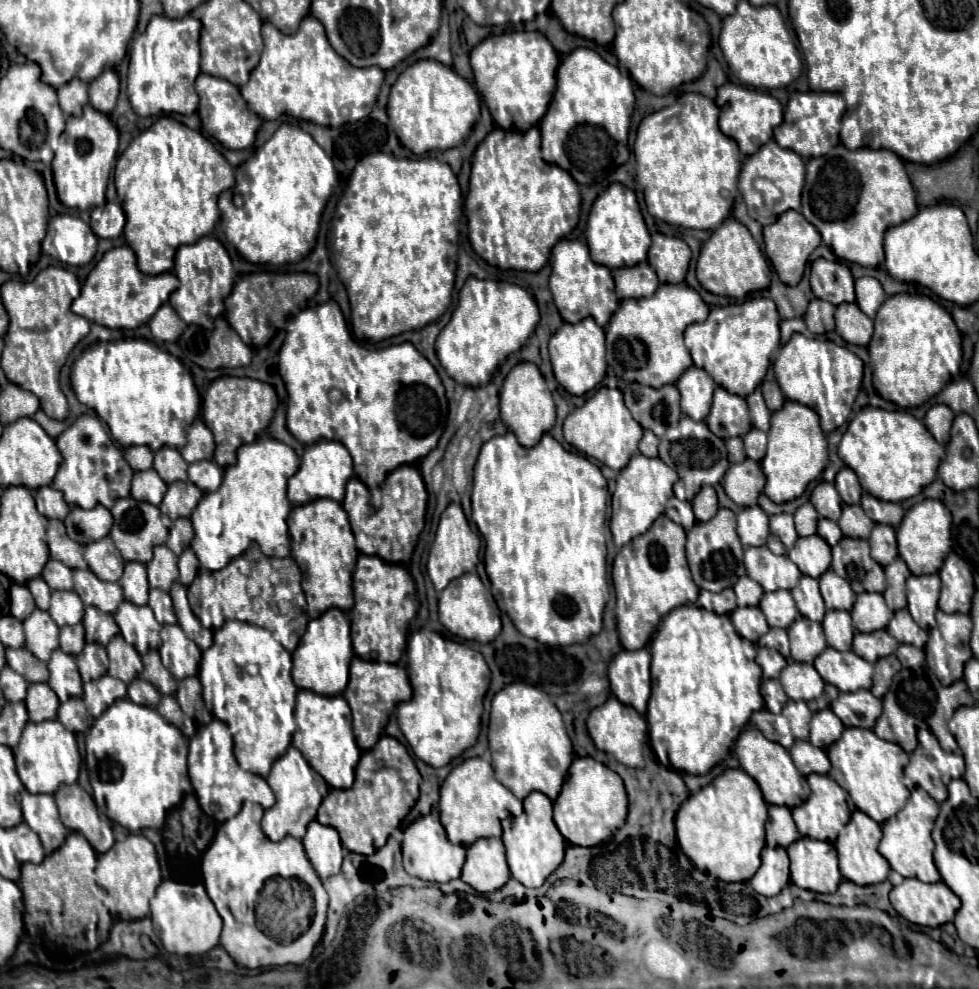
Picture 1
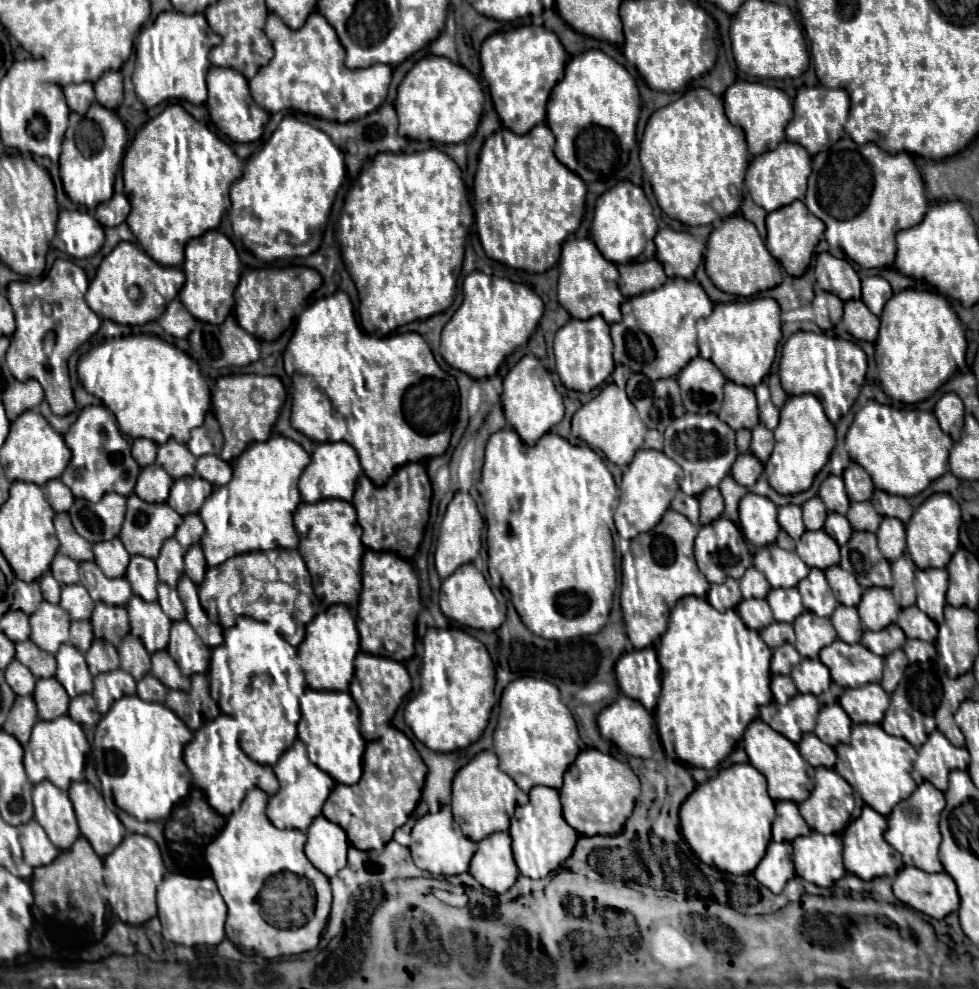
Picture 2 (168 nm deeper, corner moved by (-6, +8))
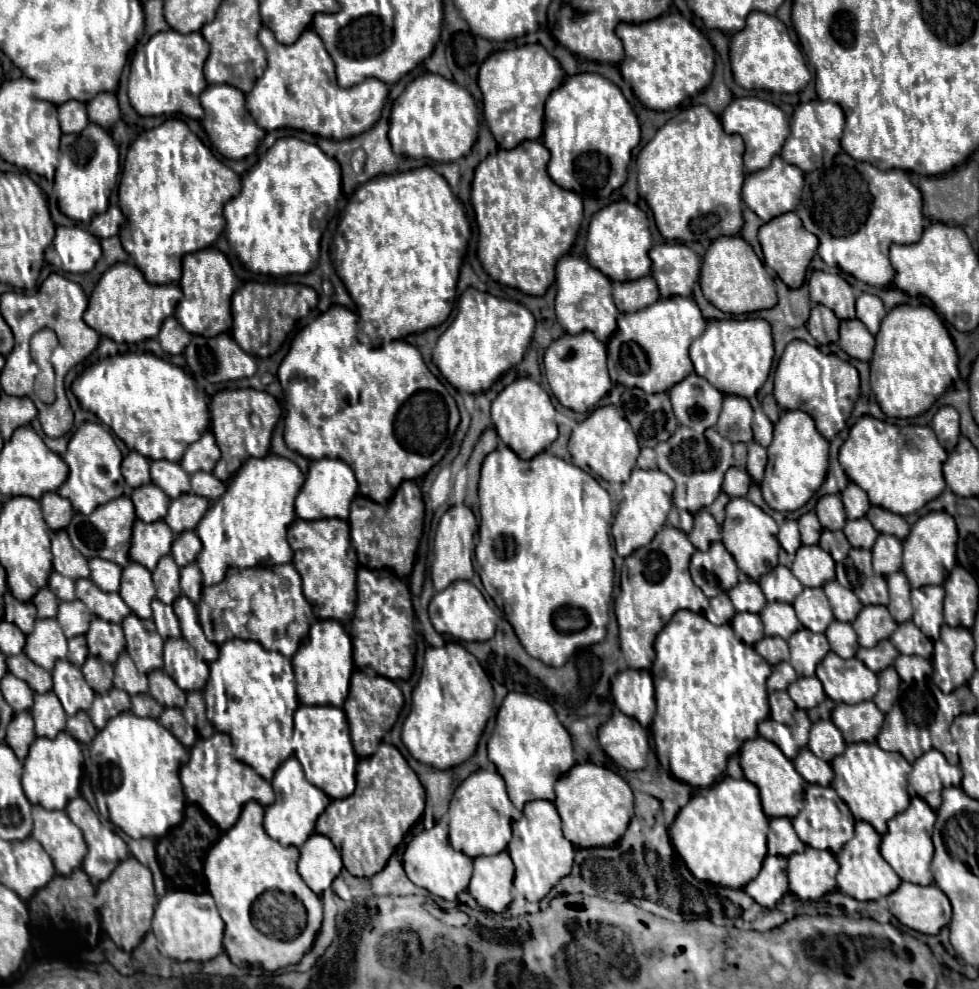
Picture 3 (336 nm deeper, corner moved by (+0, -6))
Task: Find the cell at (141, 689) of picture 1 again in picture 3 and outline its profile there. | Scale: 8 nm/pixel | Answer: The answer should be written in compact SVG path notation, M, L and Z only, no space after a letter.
M137 694L131 698L131 712L143 718L159 718L163 712L163 706L159 702L155 702L155 698L151 698L149 694Z

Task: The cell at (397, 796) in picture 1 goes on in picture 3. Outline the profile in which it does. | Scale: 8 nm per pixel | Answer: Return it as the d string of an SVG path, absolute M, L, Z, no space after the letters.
M381 744L371 758L361 758L355 770L357 788L353 796L333 800L319 816L315 832L327 836L353 876L373 876L385 868L389 856L401 844L407 830L425 810L425 790L417 774L393 744Z

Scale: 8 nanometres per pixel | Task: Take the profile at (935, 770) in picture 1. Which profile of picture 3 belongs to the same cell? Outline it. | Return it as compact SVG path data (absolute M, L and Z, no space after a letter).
M931 748L913 762L913 772L908 778L908 793L921 796L933 810L941 806L941 790L961 784L961 768L951 766L945 756Z

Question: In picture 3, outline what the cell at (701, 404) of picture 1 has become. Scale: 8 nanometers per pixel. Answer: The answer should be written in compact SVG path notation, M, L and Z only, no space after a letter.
M691 374L669 390L675 418L693 430L707 430L715 426L723 402L723 394L715 390L705 378Z

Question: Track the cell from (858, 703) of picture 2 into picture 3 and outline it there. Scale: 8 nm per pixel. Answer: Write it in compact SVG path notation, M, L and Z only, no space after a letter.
M861 702L855 706L839 704L833 714L833 724L841 730L847 744L851 742L875 742L881 724L883 714L873 702Z

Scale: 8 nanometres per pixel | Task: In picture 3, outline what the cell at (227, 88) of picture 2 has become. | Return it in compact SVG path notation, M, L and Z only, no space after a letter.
M207 86L199 98L205 118L203 118L203 128L211 140L211 144L231 160L241 160L249 154L253 154L259 146L259 142L265 136L265 130L255 124L251 114L247 114L245 108L245 94L241 90L235 90L233 86Z

